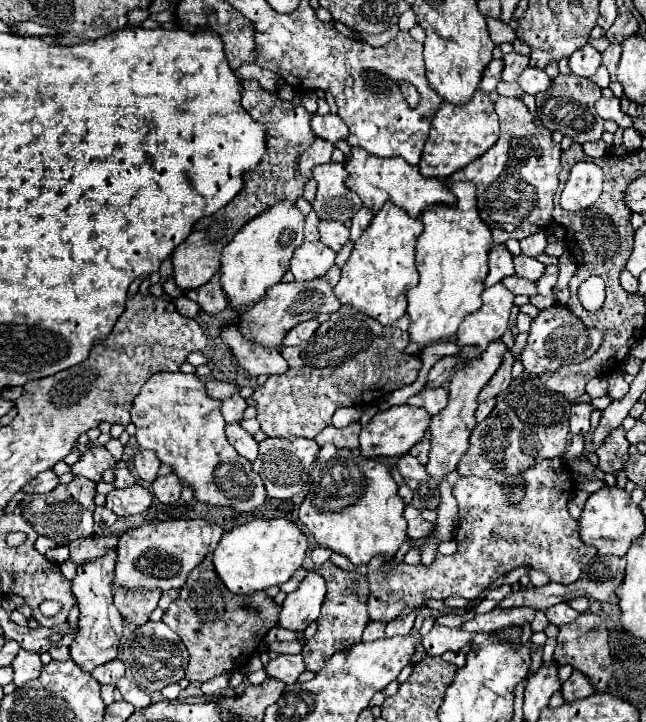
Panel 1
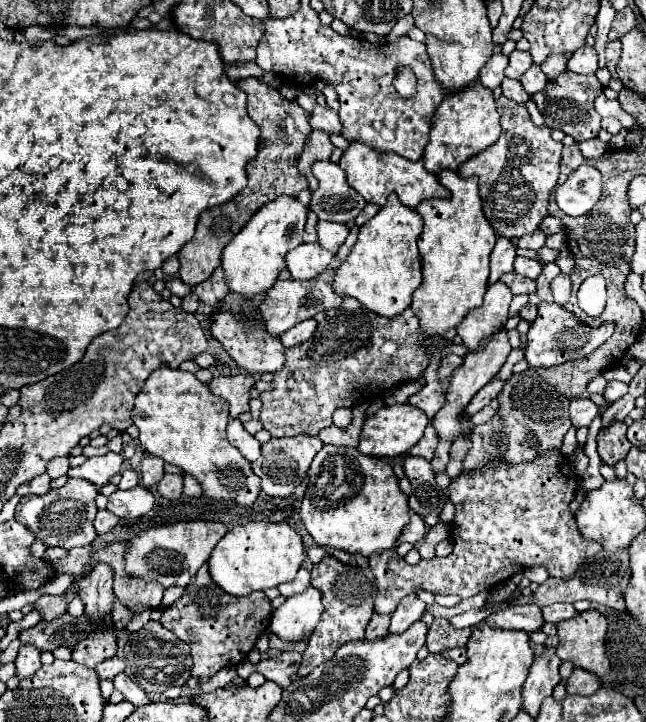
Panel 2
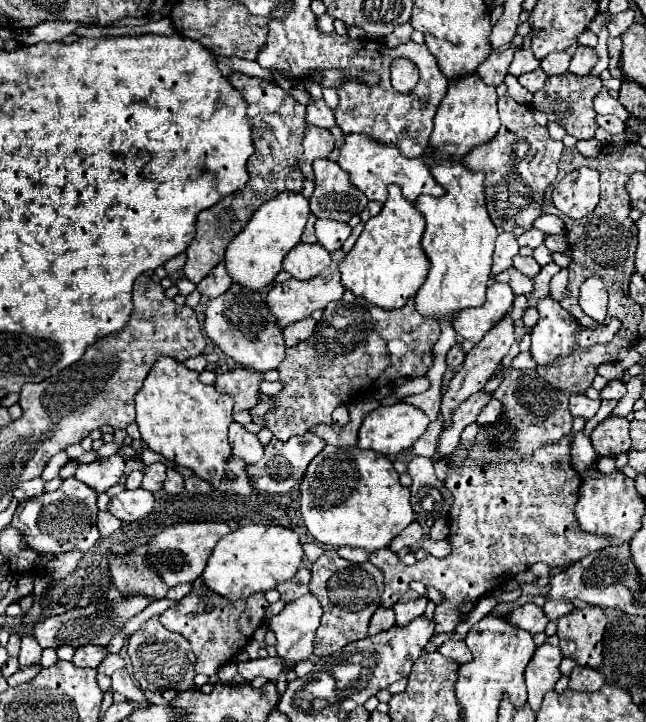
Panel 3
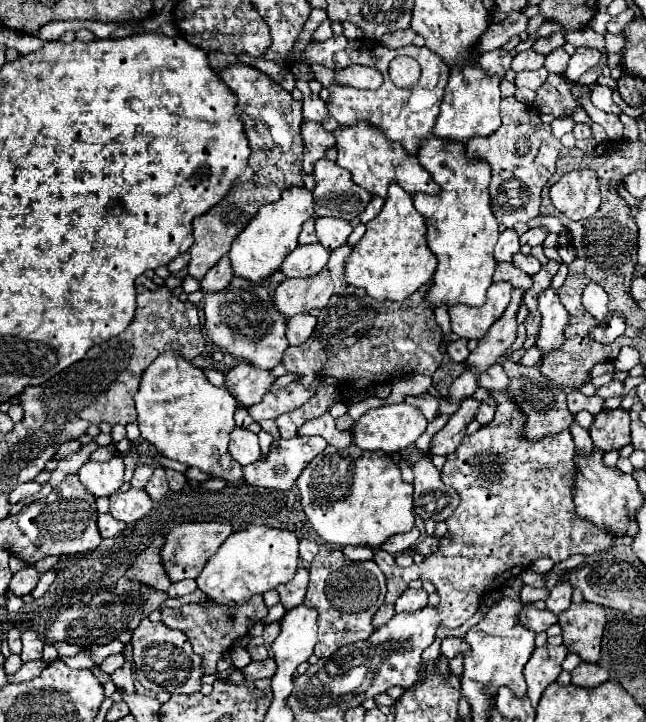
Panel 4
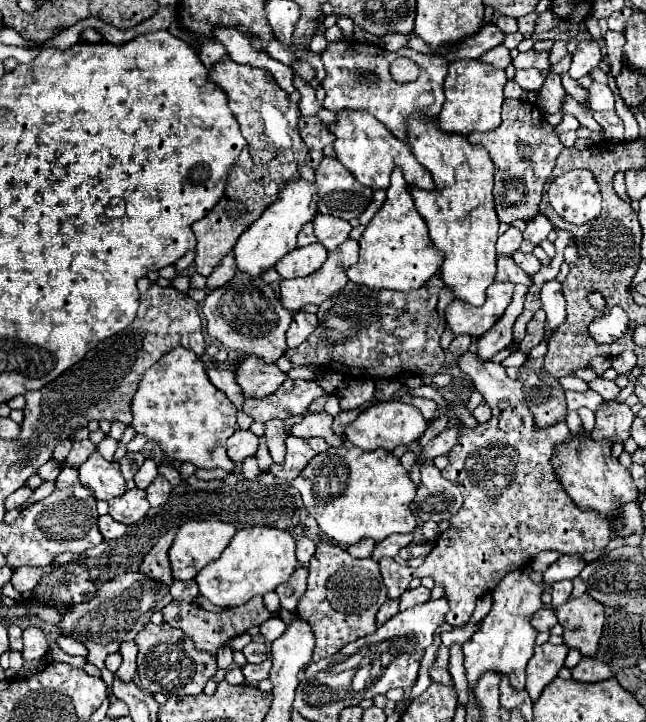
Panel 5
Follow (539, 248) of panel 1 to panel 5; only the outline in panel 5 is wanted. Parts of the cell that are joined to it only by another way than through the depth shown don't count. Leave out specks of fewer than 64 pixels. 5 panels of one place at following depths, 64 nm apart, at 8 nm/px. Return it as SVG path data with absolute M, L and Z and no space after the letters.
M536 214L532 220L528 220L526 230L524 230L524 238L534 242L534 244L540 244L552 232L552 228L554 226L552 226L552 222L546 216Z

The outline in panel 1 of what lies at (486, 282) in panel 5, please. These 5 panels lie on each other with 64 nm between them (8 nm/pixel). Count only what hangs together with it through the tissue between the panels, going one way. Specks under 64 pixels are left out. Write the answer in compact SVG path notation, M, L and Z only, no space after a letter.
M448 182L446 186L454 192L456 204L444 206L444 204L432 204L424 208L422 222L424 232L418 236L416 246L416 268L420 272L420 284L408 292L408 314L410 314L410 340L416 344L436 344L446 336L454 336L458 330L458 324L470 314L476 312L482 306L482 290L484 290L484 278L488 274L488 252L492 246L492 234L490 228L482 222L476 206L476 184L474 182Z

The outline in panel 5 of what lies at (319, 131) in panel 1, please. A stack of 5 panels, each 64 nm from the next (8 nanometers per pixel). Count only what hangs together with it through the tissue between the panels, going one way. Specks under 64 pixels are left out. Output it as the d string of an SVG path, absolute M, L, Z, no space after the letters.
M294 72L294 78L292 78L292 84L294 84L294 88L300 92L300 102L298 102L298 106L300 106L302 116L316 116L322 104L316 100L314 88L312 88L306 80L302 80L300 76L296 76L296 72Z

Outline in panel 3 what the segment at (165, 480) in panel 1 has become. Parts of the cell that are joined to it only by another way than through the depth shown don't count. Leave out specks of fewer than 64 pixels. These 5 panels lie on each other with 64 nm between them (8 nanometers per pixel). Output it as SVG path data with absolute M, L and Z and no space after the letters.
M168 468L168 476L166 476L166 482L164 482L164 490L168 494L180 494L184 490L184 478L174 468Z

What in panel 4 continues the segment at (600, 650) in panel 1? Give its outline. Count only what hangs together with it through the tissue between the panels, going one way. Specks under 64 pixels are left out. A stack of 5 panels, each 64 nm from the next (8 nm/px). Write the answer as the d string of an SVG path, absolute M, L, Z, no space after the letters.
M582 602L572 604L558 616L562 638L570 652L576 652L584 662L598 662L600 640L606 624L604 606Z

